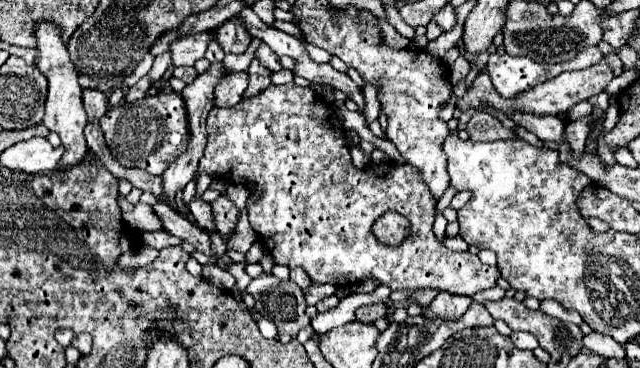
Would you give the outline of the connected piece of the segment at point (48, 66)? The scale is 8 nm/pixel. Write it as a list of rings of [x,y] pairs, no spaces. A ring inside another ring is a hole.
[[[43,20],[43,22],[35,24],[33,34],[35,34],[35,40],[37,40],[35,48],[39,52],[37,58],[35,58],[35,66],[47,78],[47,84],[49,84],[47,86],[43,124],[51,132],[57,132],[61,142],[63,142],[65,154],[61,158],[61,170],[65,170],[69,166],[79,164],[85,158],[87,150],[89,150],[87,142],[85,142],[85,136],[83,136],[83,128],[87,124],[87,114],[85,114],[85,108],[83,108],[83,102],[81,102],[81,86],[77,82],[77,72],[71,64],[67,46],[61,40],[61,28],[57,24],[49,22],[49,20]]]

